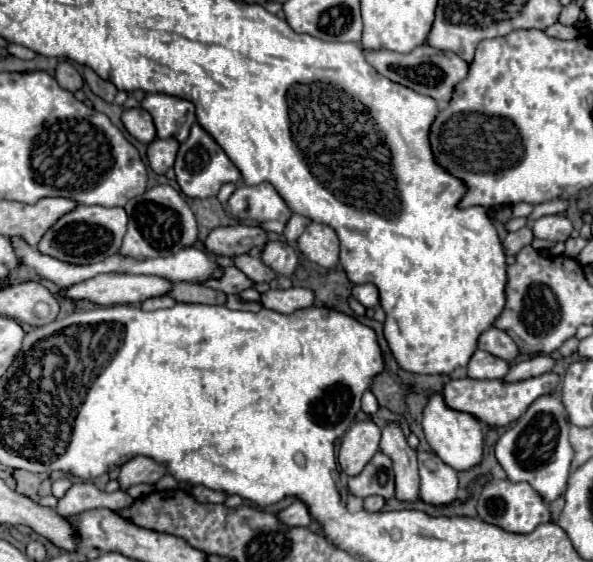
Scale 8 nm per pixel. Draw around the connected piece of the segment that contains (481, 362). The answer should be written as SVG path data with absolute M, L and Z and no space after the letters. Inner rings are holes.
M476 350L468 362L468 376L486 380L486 378L504 378L510 372L510 364L490 352Z

